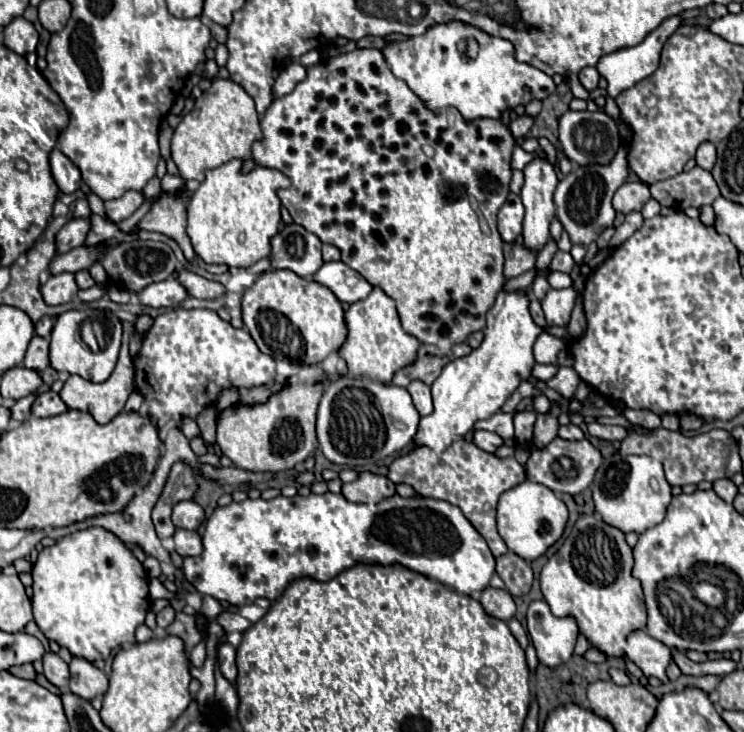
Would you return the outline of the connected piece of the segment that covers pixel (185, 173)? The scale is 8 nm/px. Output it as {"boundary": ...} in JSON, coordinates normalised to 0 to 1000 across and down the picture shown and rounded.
{"boundary":[[[289,105],[284,119],[262,135],[259,149],[246,160],[246,165],[233,179],[230,190],[230,217],[235,220],[246,245],[273,247],[276,234],[289,231],[313,214],[327,217],[329,234],[340,231],[337,198],[351,187],[348,157],[343,152],[340,135],[310,108]]]}

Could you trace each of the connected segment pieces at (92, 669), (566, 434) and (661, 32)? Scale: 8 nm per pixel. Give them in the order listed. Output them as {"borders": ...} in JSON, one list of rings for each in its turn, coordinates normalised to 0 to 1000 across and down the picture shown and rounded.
{"borders":[[[[98,898],[93,906],[93,917],[95,917],[93,941],[112,955],[125,955],[128,949],[138,949],[147,939],[144,922],[112,898]]],[[[765,578],[765,581],[757,581],[757,583],[751,583],[751,597],[757,597],[757,600],[765,600],[765,602],[773,602],[773,600],[784,600],[786,594],[784,594],[784,589],[781,589],[776,581]]],[[[899,23],[899,26],[894,26],[880,42],[875,42],[859,61],[853,61],[853,64],[837,64],[837,67],[829,67],[829,70],[824,70],[824,72],[819,72],[819,75],[810,75],[808,81],[805,81],[805,86],[802,86],[802,97],[808,100],[808,105],[813,105],[816,108],[816,130],[819,133],[829,133],[835,124],[840,124],[840,122],[845,122],[845,119],[851,119],[853,113],[859,113],[862,108],[867,108],[867,105],[872,105],[880,94],[883,94],[883,89],[886,89],[886,75],[888,75],[888,67],[891,67],[891,61],[894,61],[894,56],[897,56],[897,51],[910,40],[915,34],[915,26],[913,23]]]]}

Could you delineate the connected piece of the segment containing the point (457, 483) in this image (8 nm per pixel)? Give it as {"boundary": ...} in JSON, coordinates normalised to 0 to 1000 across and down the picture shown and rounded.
{"boundary":[[[612,600],[609,608],[593,622],[582,622],[577,613],[569,611],[550,616],[544,624],[536,624],[526,633],[520,652],[531,663],[552,663],[569,679],[595,682],[606,690],[614,690],[622,704],[633,712],[633,717],[649,731],[665,761],[681,755],[681,745],[668,728],[665,693],[676,671],[687,668],[690,663],[698,663],[706,654],[706,641],[692,630],[692,624],[671,627],[663,619],[647,616],[641,608],[628,605],[625,600]]]}

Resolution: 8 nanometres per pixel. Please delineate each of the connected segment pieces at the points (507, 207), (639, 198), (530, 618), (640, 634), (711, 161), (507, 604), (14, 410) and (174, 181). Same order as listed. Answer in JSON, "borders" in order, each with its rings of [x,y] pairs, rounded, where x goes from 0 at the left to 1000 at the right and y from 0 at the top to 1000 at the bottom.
{"borders":[[[[687,264],[679,280],[671,288],[671,318],[679,332],[692,329],[700,321],[700,305],[703,305],[703,277],[700,269]]],[[[853,247],[853,250],[840,250],[835,253],[829,261],[827,261],[827,269],[824,269],[824,280],[832,291],[843,294],[848,288],[862,288],[862,283],[875,272],[875,264],[872,264],[872,255],[862,247]]],[[[716,821],[711,827],[711,832],[708,832],[708,862],[711,862],[711,870],[714,870],[716,881],[719,881],[719,887],[722,887],[722,898],[727,903],[727,908],[733,908],[738,914],[746,914],[746,911],[751,911],[751,908],[757,908],[759,903],[767,900],[773,873],[778,867],[773,846],[746,843],[738,835],[738,827],[733,821]]],[[[853,862],[843,873],[843,898],[867,919],[867,925],[894,928],[897,911],[905,906],[902,887],[886,881],[867,862]]],[[[945,195],[945,198],[937,204],[934,220],[937,220],[940,228],[956,234],[958,225],[961,225],[961,198],[956,198],[956,195]]],[[[655,802],[655,805],[647,807],[647,813],[644,813],[644,824],[649,827],[652,837],[660,840],[660,843],[665,843],[665,846],[684,848],[684,846],[690,846],[690,840],[692,840],[690,816],[687,816],[679,805]]],[[[39,540],[39,542],[31,542],[31,545],[20,548],[17,556],[15,556],[15,570],[20,575],[39,572],[42,570],[42,553],[44,553],[44,548],[47,548],[47,540]]],[[[224,236],[216,245],[216,257],[219,261],[234,262],[246,250],[247,250],[247,246],[242,240],[228,239]]]]}

